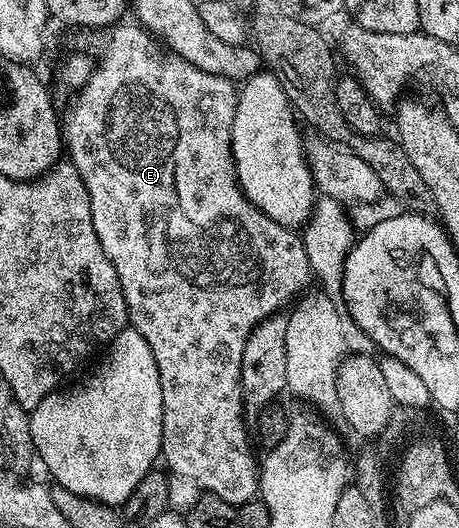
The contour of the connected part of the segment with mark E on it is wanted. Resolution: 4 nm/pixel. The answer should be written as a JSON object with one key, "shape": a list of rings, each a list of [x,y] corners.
{"shape":[[[116,24],[110,27],[111,39],[103,50],[103,59],[94,63],[89,80],[83,89],[74,95],[75,103],[72,104],[67,118],[65,114],[62,119],[61,134],[65,139],[66,153],[67,150],[71,153],[68,154],[69,161],[77,168],[85,188],[88,189],[93,230],[101,240],[101,248],[104,249],[105,256],[115,265],[117,276],[120,278],[121,292],[125,296],[130,325],[137,332],[141,332],[141,336],[145,336],[149,348],[153,348],[153,360],[157,360],[163,401],[162,461],[164,463],[167,461],[166,469],[171,474],[190,476],[192,480],[197,480],[200,491],[221,496],[221,500],[238,508],[258,495],[260,467],[257,454],[255,458],[254,452],[251,451],[253,438],[249,433],[249,422],[246,422],[248,419],[243,408],[241,352],[245,352],[245,340],[249,340],[249,332],[256,324],[264,322],[267,315],[280,313],[284,308],[290,307],[308,289],[306,286],[313,282],[311,266],[303,247],[302,237],[292,227],[277,224],[277,220],[262,214],[244,196],[243,189],[239,186],[231,151],[237,97],[236,83],[229,81],[228,78],[205,72],[193,64],[184,62],[178,56],[159,54],[158,48],[151,43],[154,42],[152,35],[148,34],[142,26],[123,25]]]}

